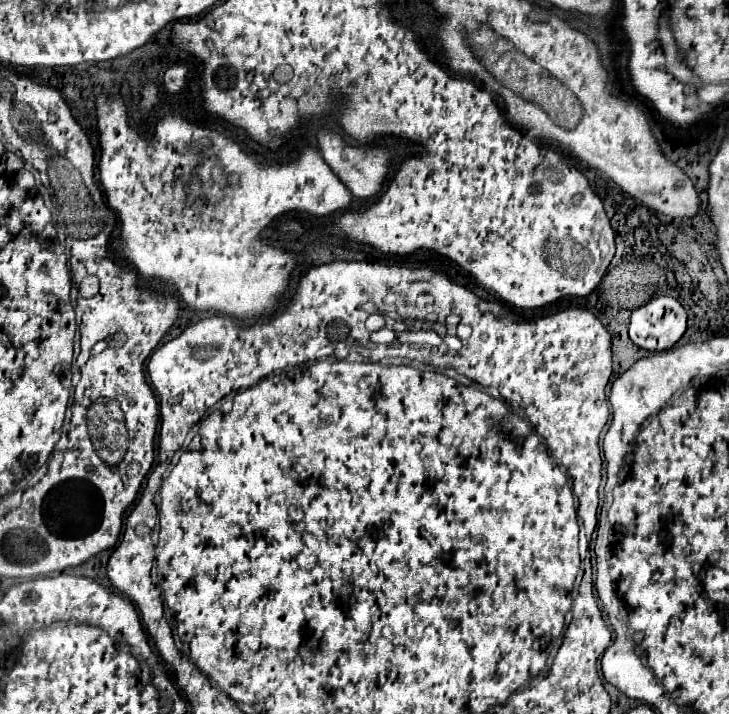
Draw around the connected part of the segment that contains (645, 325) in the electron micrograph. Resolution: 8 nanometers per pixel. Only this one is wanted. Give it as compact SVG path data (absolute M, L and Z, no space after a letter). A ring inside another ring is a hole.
M659 296L631 314L629 338L645 350L669 350L685 332L685 308L669 296Z

